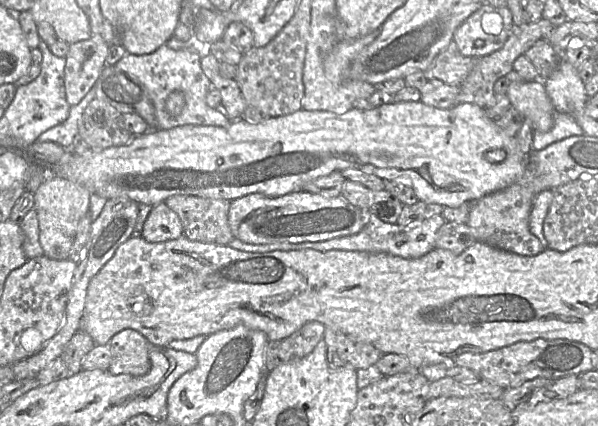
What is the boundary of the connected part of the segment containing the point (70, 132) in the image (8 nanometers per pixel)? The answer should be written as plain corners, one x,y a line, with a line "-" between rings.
96,84
77,105
70,107
68,118
61,124
43,132
37,141
53,142
70,150
78,134
78,123
87,105
95,98

